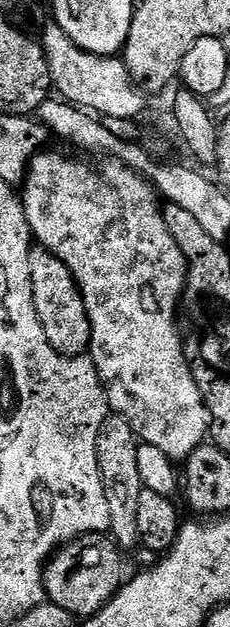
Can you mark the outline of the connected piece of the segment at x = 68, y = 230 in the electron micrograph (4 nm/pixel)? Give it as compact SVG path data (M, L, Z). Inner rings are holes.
M45 149L40 152L40 154L35 155L33 157L32 162L28 165L28 174L22 184L22 190L24 190L24 195L22 191L22 219L24 215L24 219L28 224L26 224L27 230L31 232L31 238L35 240L39 246L45 247L50 253L54 253L54 257L58 257L58 261L62 261L62 265L66 265L66 269L70 269L70 273L74 277L74 281L77 285L80 286L80 292L82 293L82 297L84 298L84 304L86 305L86 313L90 317L90 329L92 330L92 346L90 348L90 357L94 361L94 365L98 369L98 373L100 374L100 382L104 384L104 394L108 396L108 405L109 408L115 414L120 415L124 418L129 425L134 429L134 433L136 434L137 440L141 444L157 447L158 449L162 449L162 453L166 453L169 459L173 461L184 461L187 460L187 457L190 453L194 453L194 449L198 449L201 447L204 442L209 438L210 435L210 416L208 413L208 407L204 403L204 398L202 397L202 393L198 389L198 385L194 381L194 377L192 376L192 370L190 369L190 365L188 364L188 358L184 356L184 339L182 338L182 331L176 328L176 315L178 319L178 312L182 307L182 296L184 294L184 284L188 282L188 263L184 259L184 254L182 253L182 249L178 249L178 241L174 241L174 237L170 233L170 229L166 225L166 221L164 220L164 208L162 206L161 200L158 198L156 191L154 190L149 183L144 180L138 173L134 173L131 169L129 169L126 165L122 165L121 163L117 163L115 161L104 161L101 167L95 167L92 163L87 163L84 159L67 159L64 155L59 155L58 152L52 151L53 149Z

